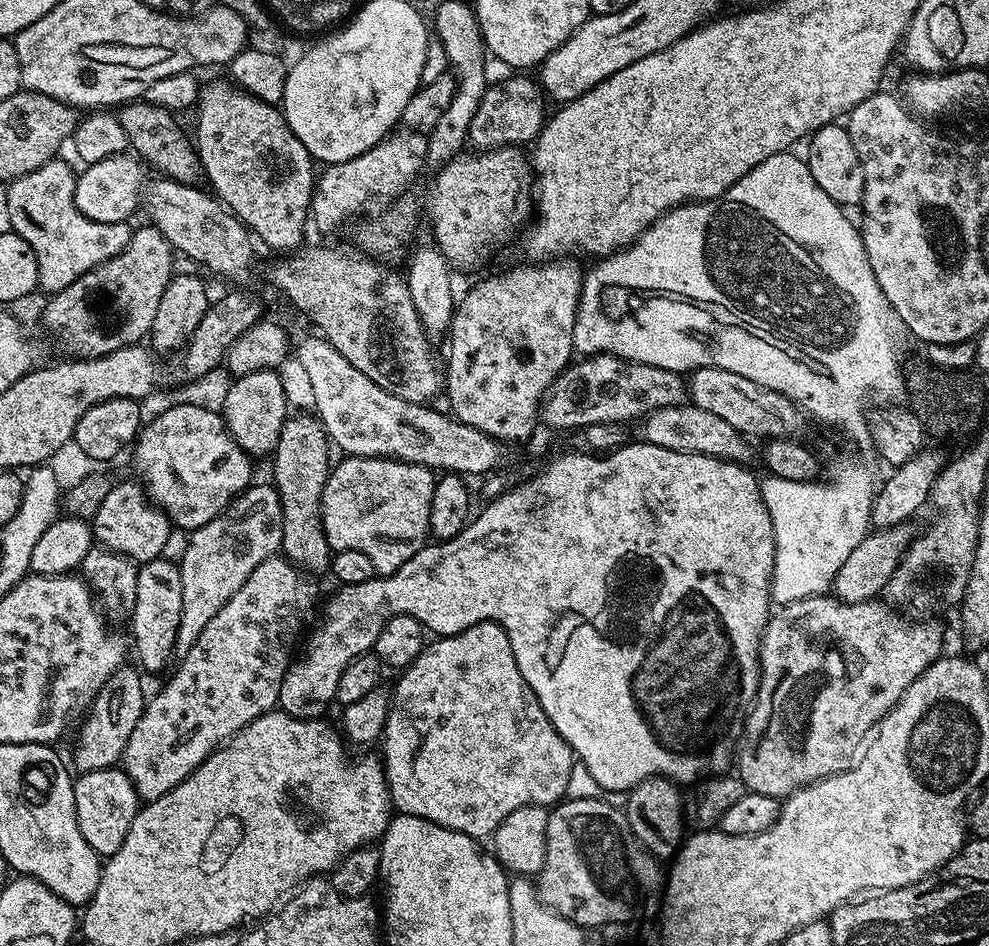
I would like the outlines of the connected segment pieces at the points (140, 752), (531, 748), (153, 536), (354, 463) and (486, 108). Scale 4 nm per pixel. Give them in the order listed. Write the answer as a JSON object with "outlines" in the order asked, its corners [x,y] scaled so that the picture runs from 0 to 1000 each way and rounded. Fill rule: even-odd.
{"outlines":[[[[280,586],[274,588],[269,594],[265,594],[265,598],[261,598],[261,603],[257,603],[257,607],[253,607],[253,611],[247,616],[245,624],[241,624],[241,628],[237,628],[237,632],[233,632],[233,636],[229,636],[229,641],[224,641],[224,645],[220,645],[220,649],[216,649],[216,653],[212,653],[212,658],[208,658],[208,666],[204,666],[204,670],[200,670],[200,679],[196,679],[196,683],[192,683],[192,687],[181,699],[182,703],[179,704],[178,711],[167,721],[166,728],[155,740],[153,737],[147,743],[144,759],[140,759],[140,767],[135,767],[135,776],[131,776],[131,780],[127,784],[123,804],[125,817],[131,822],[143,847],[159,846],[164,844],[164,839],[176,835],[176,831],[185,827],[223,786],[234,782],[239,775],[244,774],[253,763],[257,763],[257,759],[261,759],[266,753],[274,753],[280,747],[285,717],[297,693],[295,680],[298,679],[299,671],[306,666],[307,654],[314,649],[315,637],[320,634],[320,622],[310,612],[314,613],[310,608],[305,607],[304,601],[300,600],[298,596],[288,592],[286,587]]],[[[488,655],[485,660],[475,662],[458,672],[447,672],[440,678],[442,681],[434,680],[429,688],[423,691],[418,702],[403,711],[404,720],[400,728],[395,728],[394,743],[392,745],[392,758],[388,764],[388,821],[392,823],[392,837],[396,840],[396,853],[401,859],[410,863],[422,863],[431,865],[443,873],[451,873],[460,879],[466,879],[478,886],[496,885],[502,874],[510,868],[512,860],[520,860],[533,850],[545,850],[547,852],[558,852],[571,845],[574,828],[576,827],[576,814],[580,810],[578,791],[560,772],[552,751],[544,742],[540,729],[530,722],[528,708],[524,708],[524,700],[520,696],[520,687],[516,687],[516,674],[506,665],[506,661],[498,660],[495,655]]],[[[118,511],[107,522],[99,543],[91,551],[94,572],[100,578],[110,579],[124,588],[130,588],[139,597],[163,591],[170,579],[170,570],[176,563],[176,555],[166,538],[155,533],[150,521],[141,511]]],[[[388,482],[347,483],[344,492],[332,500],[332,508],[324,524],[324,551],[337,585],[362,581],[378,594],[381,609],[398,607],[423,580],[428,579],[434,566],[435,531],[439,526],[442,504],[438,496],[405,486],[391,486]]],[[[518,78],[510,90],[498,88],[487,99],[479,129],[475,129],[472,151],[481,159],[530,154],[541,149],[550,135],[552,103],[543,86],[534,78]],[[534,148],[534,149],[533,149]],[[478,152],[478,153],[477,153]]]]}

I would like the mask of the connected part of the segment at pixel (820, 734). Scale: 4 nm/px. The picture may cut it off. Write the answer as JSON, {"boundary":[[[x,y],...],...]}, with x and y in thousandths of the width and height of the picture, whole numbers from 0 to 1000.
{"boundary":[[[830,628],[828,630],[820,630],[819,632],[811,632],[807,636],[799,636],[798,638],[786,642],[778,650],[777,660],[772,663],[772,672],[768,677],[768,727],[765,729],[764,738],[760,741],[754,754],[752,773],[750,775],[750,790],[742,800],[743,815],[746,817],[755,836],[775,839],[779,844],[792,847],[794,844],[803,840],[808,833],[814,833],[816,829],[822,829],[824,825],[830,825],[836,820],[854,816],[862,807],[863,800],[867,798],[871,788],[875,785],[876,779],[890,764],[891,759],[904,745],[910,743],[915,729],[945,698],[950,697],[956,685],[954,668],[948,661],[938,660],[942,658],[909,660],[906,656],[905,649],[901,646],[905,647],[897,637],[891,636],[889,633],[876,634],[867,638],[856,638],[846,634],[844,629]]]}

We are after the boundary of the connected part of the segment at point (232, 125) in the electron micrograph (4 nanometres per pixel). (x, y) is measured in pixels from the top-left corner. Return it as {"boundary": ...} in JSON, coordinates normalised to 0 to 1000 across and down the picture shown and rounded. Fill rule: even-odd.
{"boundary":[[[230,84],[226,85],[218,85],[208,91],[206,89],[201,94],[196,155],[202,167],[205,185],[210,185],[218,210],[247,236],[262,257],[264,254],[269,261],[276,262],[279,268],[294,268],[308,257],[307,236],[310,238],[313,233],[317,170],[309,154],[305,154],[305,150],[301,150],[293,137],[286,117],[280,111],[265,108]]]}

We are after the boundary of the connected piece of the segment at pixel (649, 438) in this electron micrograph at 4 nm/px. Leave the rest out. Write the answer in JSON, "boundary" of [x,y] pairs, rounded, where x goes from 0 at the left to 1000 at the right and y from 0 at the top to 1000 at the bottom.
{"boundary":[[[699,425],[661,433],[650,441],[650,448],[650,468],[660,469],[669,476],[681,476],[686,480],[714,480],[727,486],[737,486],[751,492],[755,492],[756,485],[760,482],[759,476],[756,475],[757,462],[742,455],[742,450],[726,442],[726,438],[718,438],[718,433],[710,433]]]}

